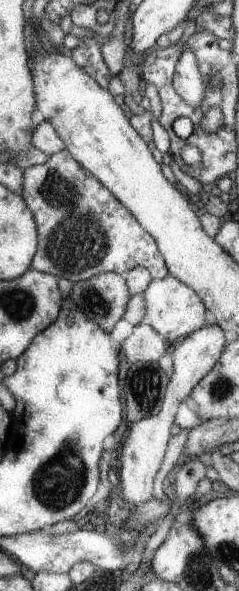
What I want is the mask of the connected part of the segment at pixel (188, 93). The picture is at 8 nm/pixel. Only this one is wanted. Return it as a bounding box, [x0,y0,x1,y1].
[173,46,209,108]

